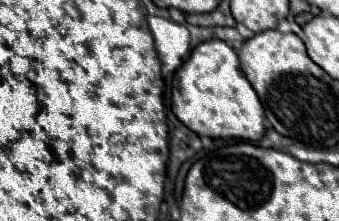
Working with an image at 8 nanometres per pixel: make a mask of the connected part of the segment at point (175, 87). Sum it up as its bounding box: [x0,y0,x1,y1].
[172,41,264,141]

